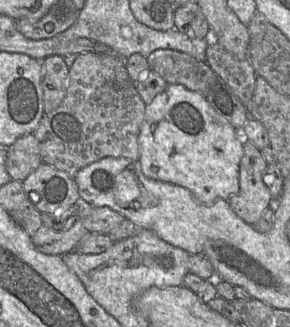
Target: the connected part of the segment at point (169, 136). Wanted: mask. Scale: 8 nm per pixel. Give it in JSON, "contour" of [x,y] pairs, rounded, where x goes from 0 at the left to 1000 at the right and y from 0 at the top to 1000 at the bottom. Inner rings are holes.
{"contour":[[[579,257],[559,284],[545,287],[517,318],[503,321],[497,370],[479,407],[476,446],[486,520],[507,544],[628,569],[655,581],[672,609],[703,624],[731,624],[748,609],[786,615],[797,599],[824,587],[824,508],[841,474],[834,425],[824,428],[814,419],[810,391],[772,358],[755,352],[710,306],[707,294],[686,281],[648,275],[621,257]]]}

